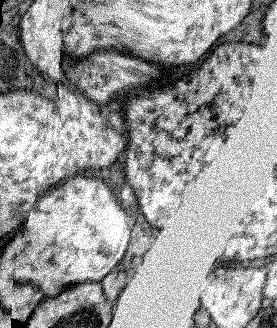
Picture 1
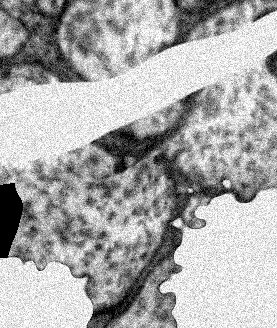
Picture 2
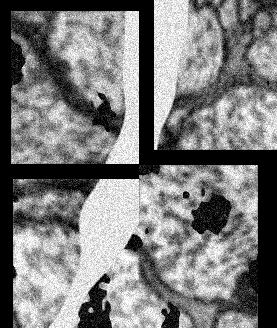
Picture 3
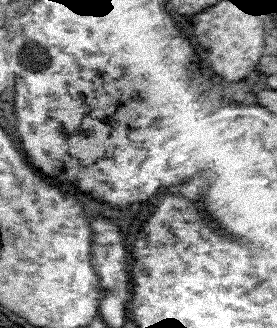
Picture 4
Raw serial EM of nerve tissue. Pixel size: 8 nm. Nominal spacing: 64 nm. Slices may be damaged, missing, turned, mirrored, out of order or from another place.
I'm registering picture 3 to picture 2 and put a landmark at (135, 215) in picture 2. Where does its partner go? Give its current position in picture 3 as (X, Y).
(178, 201)

